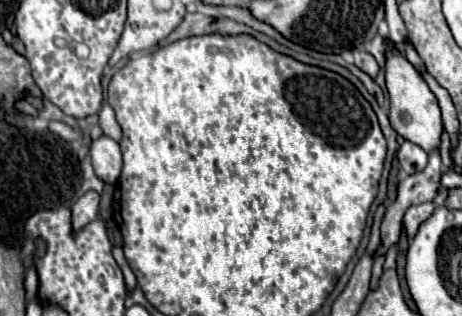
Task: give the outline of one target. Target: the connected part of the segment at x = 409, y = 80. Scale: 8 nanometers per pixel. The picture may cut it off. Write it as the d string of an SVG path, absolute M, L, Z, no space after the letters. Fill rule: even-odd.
M389 45L387 51L387 65L385 65L385 77L387 77L387 91L389 91L389 121L391 127L403 137L425 149L427 153L439 149L441 135L443 135L443 121L441 121L441 109L437 103L437 97L425 83L425 79L417 73L417 69L401 55L393 51Z

